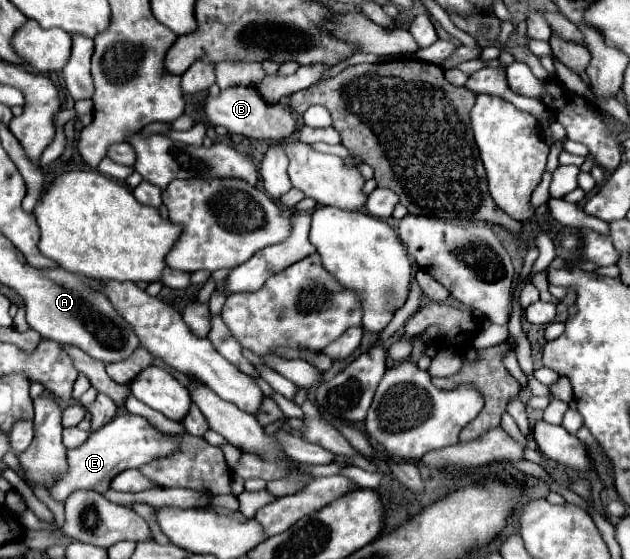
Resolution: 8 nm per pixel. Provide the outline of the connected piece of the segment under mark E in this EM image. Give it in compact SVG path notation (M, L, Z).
M121 411L109 425L105 425L101 431L95 431L89 435L89 439L77 447L67 451L67 473L51 487L51 497L57 501L65 501L73 491L77 489L91 489L97 493L103 493L109 489L109 483L115 475L127 469L139 469L145 463L151 463L159 457L169 457L175 451L179 451L181 435L167 435L153 427L145 417L131 415L127 411Z

